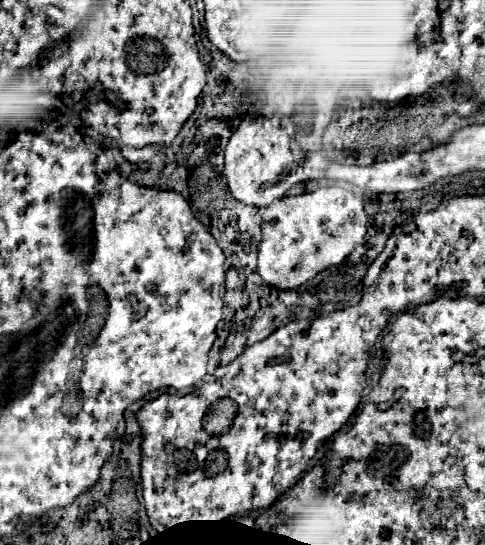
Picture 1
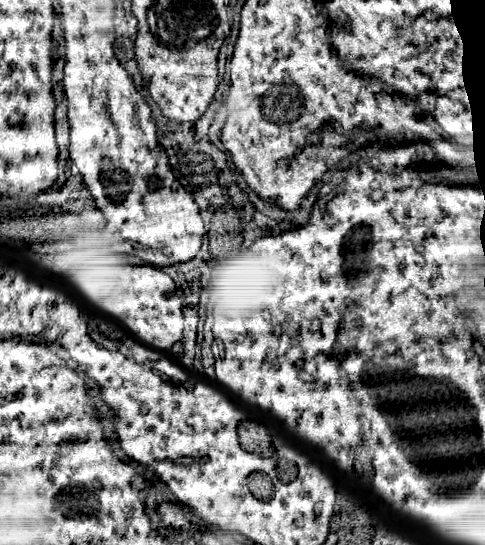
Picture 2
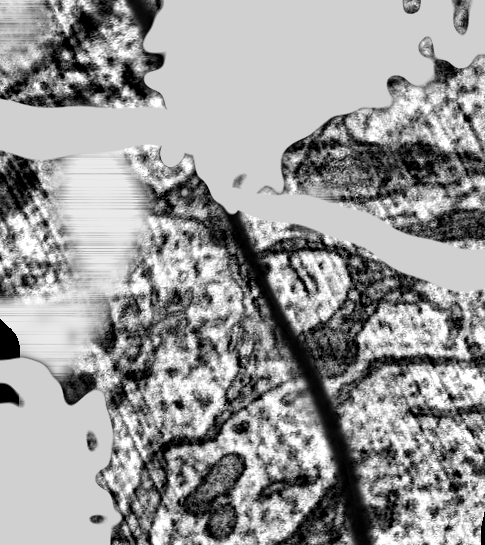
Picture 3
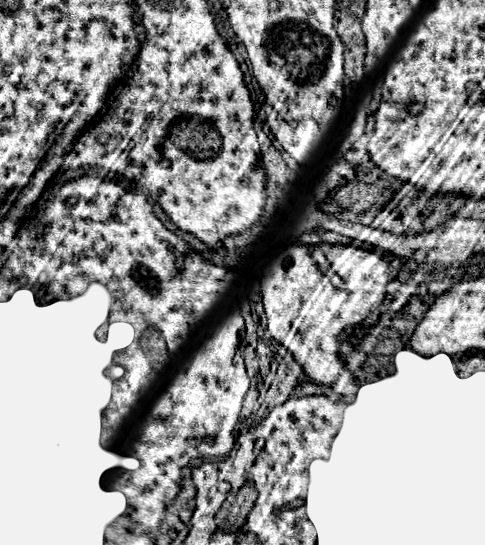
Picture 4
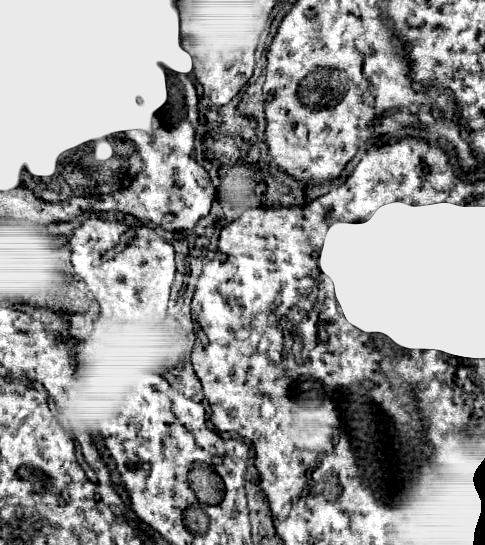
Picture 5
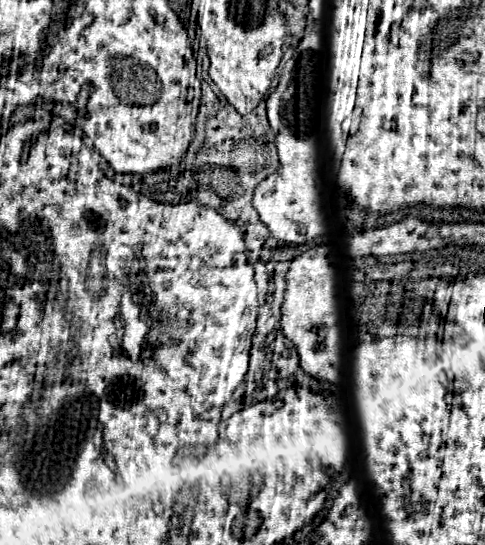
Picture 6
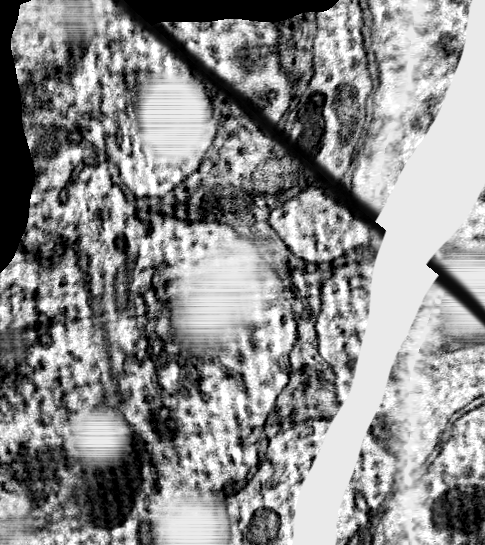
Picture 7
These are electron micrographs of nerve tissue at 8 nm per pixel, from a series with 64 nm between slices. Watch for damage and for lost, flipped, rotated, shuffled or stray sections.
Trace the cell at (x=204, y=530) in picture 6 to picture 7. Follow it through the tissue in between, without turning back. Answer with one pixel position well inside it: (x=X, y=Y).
(x=273, y=513)

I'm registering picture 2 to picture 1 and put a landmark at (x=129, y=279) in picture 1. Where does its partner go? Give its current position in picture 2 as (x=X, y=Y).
(x=307, y=333)

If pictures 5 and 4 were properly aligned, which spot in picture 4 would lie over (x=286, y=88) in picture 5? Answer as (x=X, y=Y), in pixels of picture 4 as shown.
(x=231, y=138)

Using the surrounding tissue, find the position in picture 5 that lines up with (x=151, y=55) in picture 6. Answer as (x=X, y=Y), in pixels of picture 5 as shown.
(x=314, y=55)

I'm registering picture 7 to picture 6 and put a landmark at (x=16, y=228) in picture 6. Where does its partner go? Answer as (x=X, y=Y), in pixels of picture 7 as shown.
(x=53, y=265)

